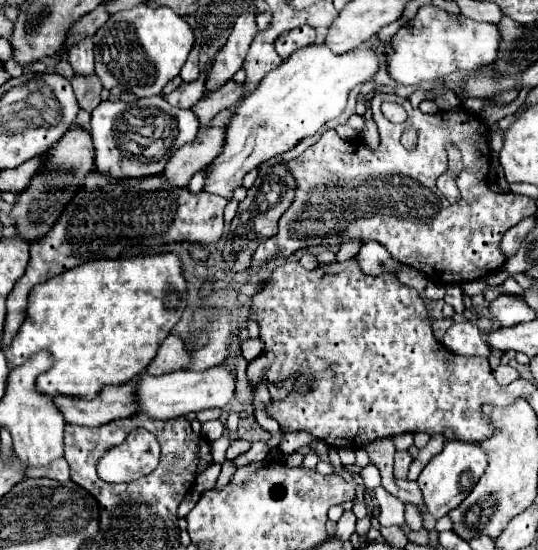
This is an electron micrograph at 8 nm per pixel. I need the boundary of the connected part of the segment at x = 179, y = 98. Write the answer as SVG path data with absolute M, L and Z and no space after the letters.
M211 63L205 65L205 69L201 71L199 79L195 81L189 81L189 83L181 83L173 93L165 95L165 99L175 105L175 107L181 107L181 109L189 109L193 103L197 103L197 99L201 99L203 91L205 91L205 79L209 75L209 67Z

